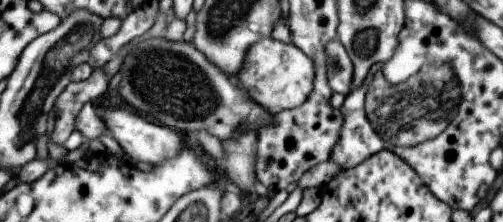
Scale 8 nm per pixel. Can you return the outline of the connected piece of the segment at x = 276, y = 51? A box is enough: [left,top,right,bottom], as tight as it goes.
[234,36,313,113]

